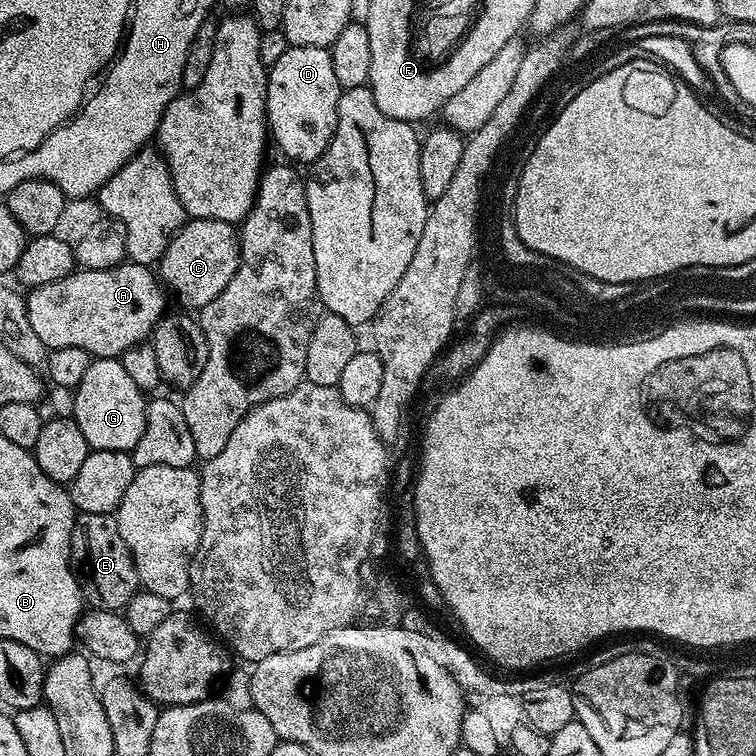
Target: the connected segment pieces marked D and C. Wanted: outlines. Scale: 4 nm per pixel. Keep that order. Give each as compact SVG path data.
M289 46L286 54L282 54L278 62L270 65L266 123L270 129L271 143L277 144L284 155L281 157L297 165L315 164L326 146L330 146L330 138L334 138L341 91L338 78L334 78L334 62L329 49L318 46Z
M189 219L172 236L158 263L158 279L188 310L206 307L234 278L240 265L240 238L233 225L221 220Z

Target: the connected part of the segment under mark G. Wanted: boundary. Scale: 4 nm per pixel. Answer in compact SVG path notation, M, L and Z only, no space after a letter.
M93 359L90 370L86 370L82 382L78 382L73 396L76 397L72 400L70 416L78 430L82 430L89 449L131 453L132 448L138 446L138 438L142 438L142 430L146 430L146 396L134 386L119 359Z

